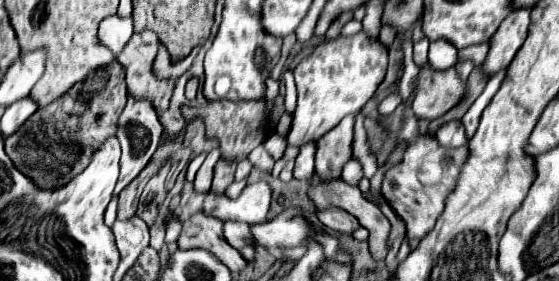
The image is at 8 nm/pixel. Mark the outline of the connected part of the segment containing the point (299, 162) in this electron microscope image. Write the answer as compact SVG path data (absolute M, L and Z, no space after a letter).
M308 142L300 148L300 154L296 158L296 168L294 168L296 180L310 180L314 176L314 154L316 154L314 142Z

